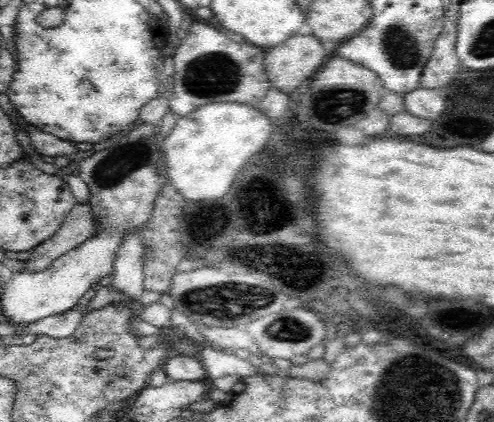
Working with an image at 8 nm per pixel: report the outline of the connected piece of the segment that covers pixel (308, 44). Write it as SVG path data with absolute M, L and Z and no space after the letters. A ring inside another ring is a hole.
M305 30L303 34L298 33L276 46L270 47L270 51L264 54L265 75L272 88L289 95L302 84L302 79L311 78L329 56L324 51L322 43L313 34Z

